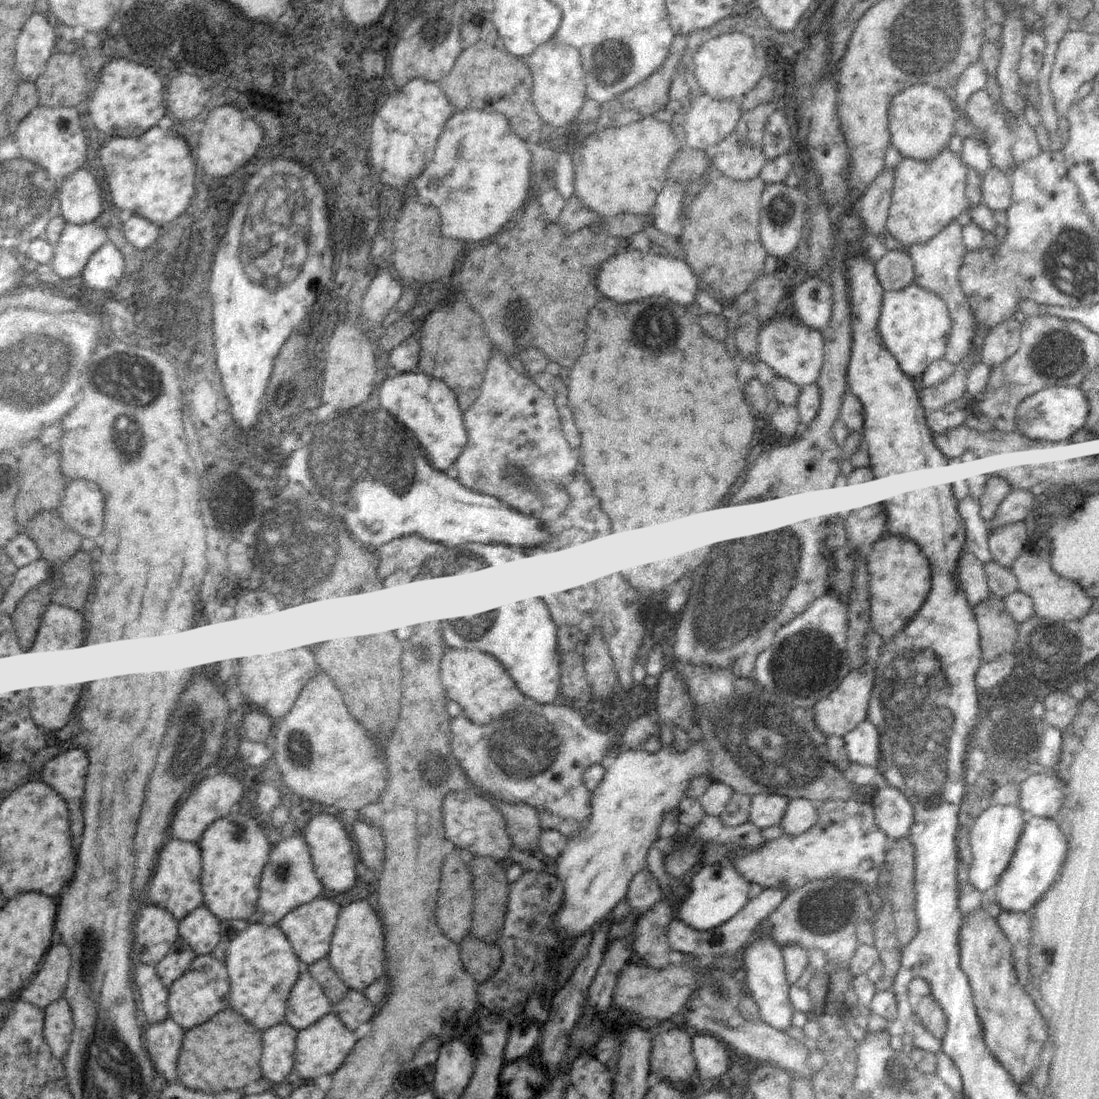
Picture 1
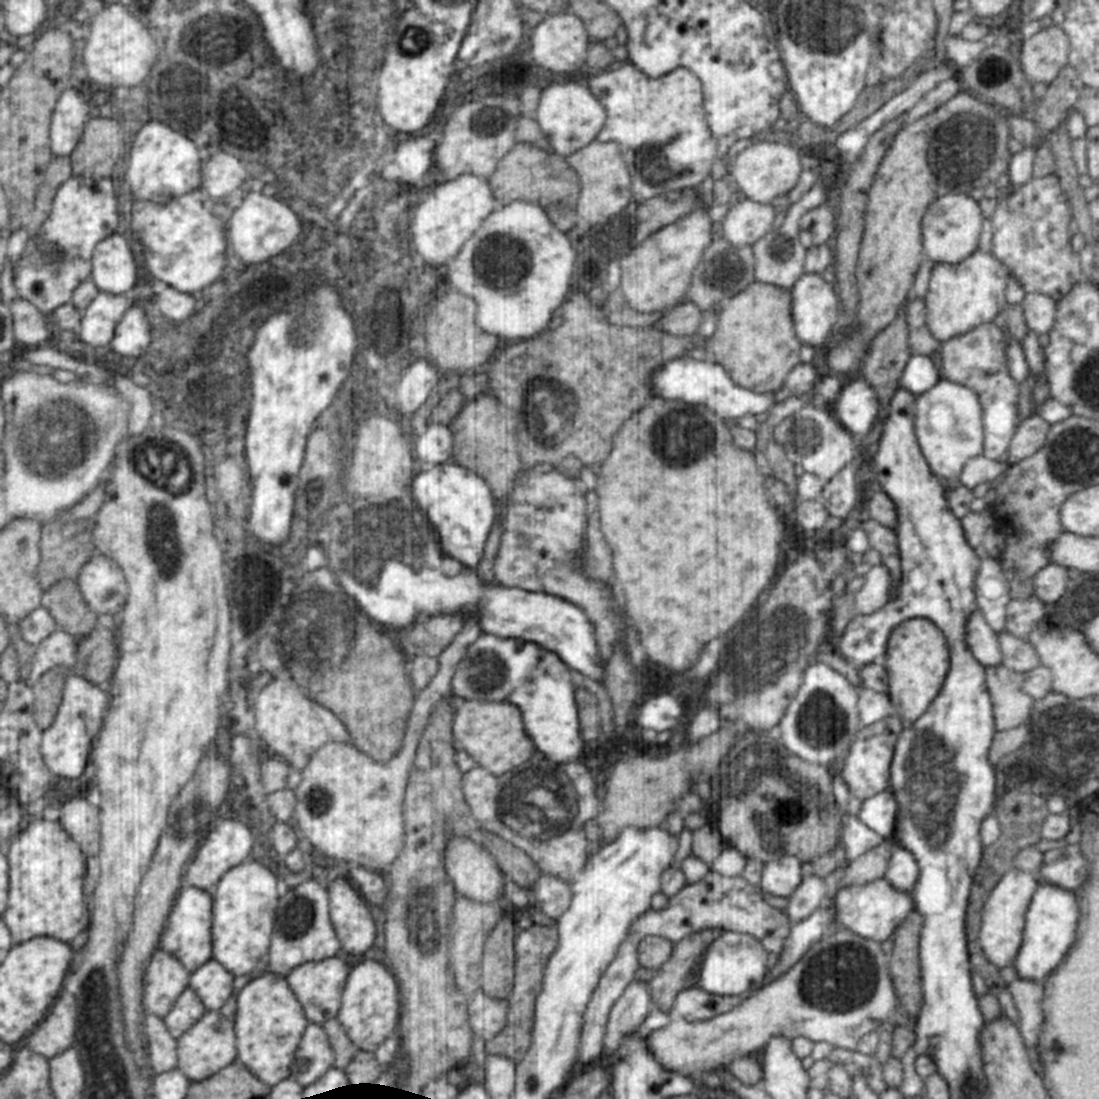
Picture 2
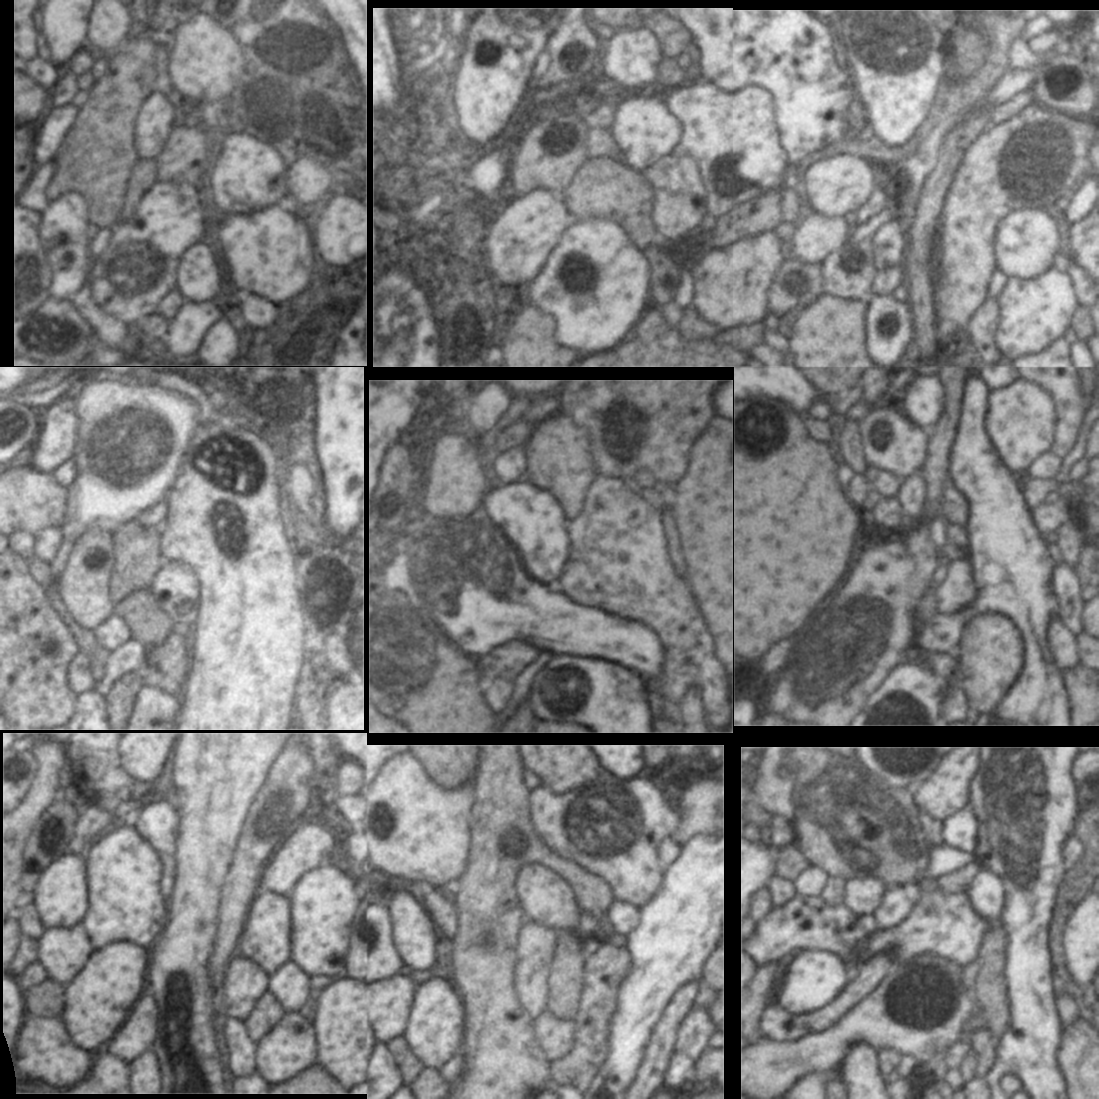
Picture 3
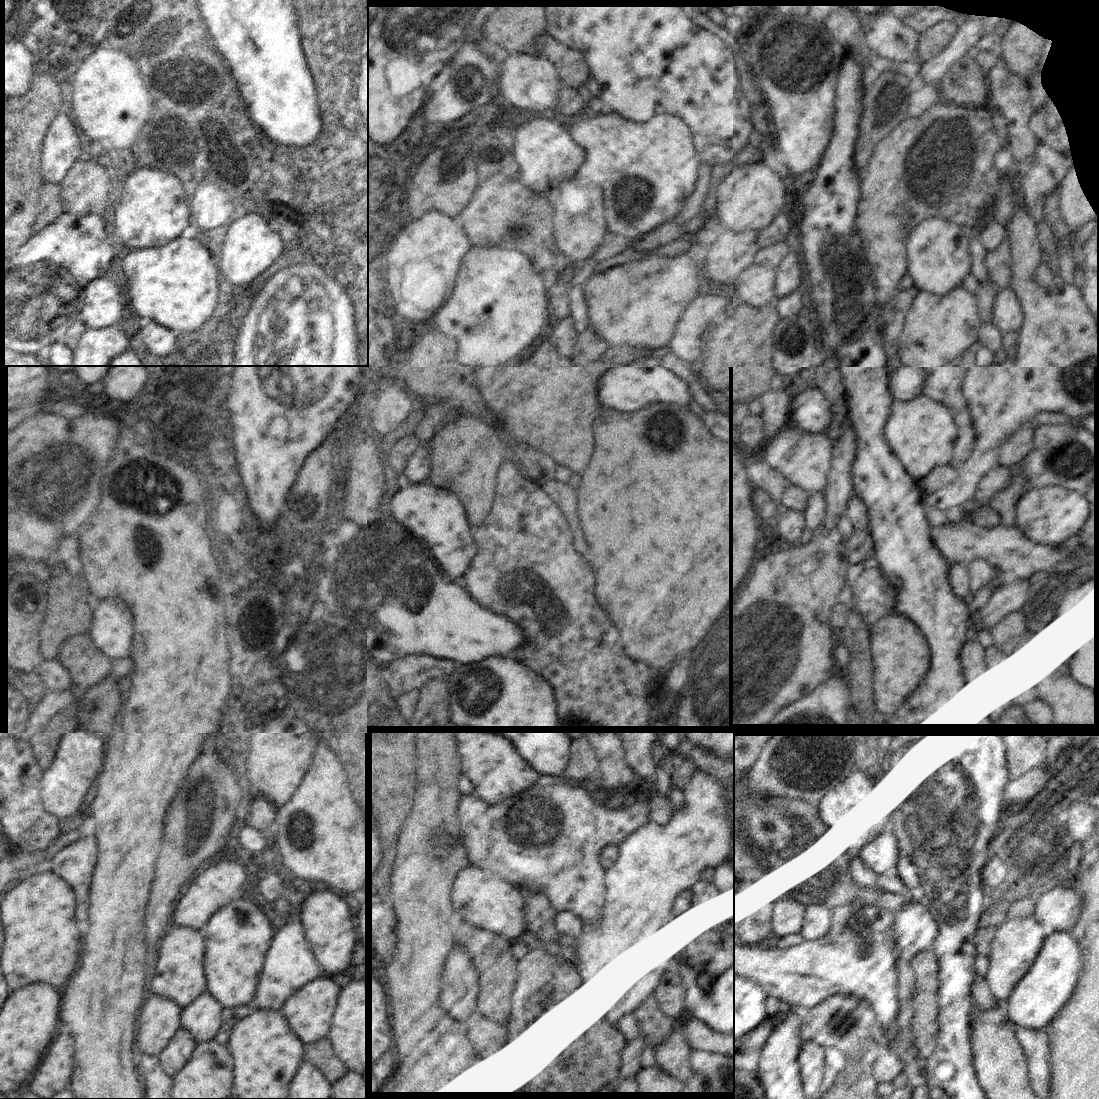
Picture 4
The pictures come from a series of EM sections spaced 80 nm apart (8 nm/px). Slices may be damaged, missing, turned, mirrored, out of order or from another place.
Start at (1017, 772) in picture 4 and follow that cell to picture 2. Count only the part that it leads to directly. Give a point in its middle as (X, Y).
(1011, 705)

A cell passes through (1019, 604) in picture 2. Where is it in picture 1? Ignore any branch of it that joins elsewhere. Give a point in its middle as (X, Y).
(1005, 546)

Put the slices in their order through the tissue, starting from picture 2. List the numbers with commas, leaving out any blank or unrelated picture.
2, 3, 1, 4

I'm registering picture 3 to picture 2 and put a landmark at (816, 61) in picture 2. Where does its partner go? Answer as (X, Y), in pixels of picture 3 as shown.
(885, 73)

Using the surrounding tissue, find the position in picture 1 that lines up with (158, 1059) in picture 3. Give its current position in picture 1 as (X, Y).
(72, 1003)

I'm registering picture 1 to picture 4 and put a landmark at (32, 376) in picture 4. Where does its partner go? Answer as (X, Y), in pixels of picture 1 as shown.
(13, 272)

